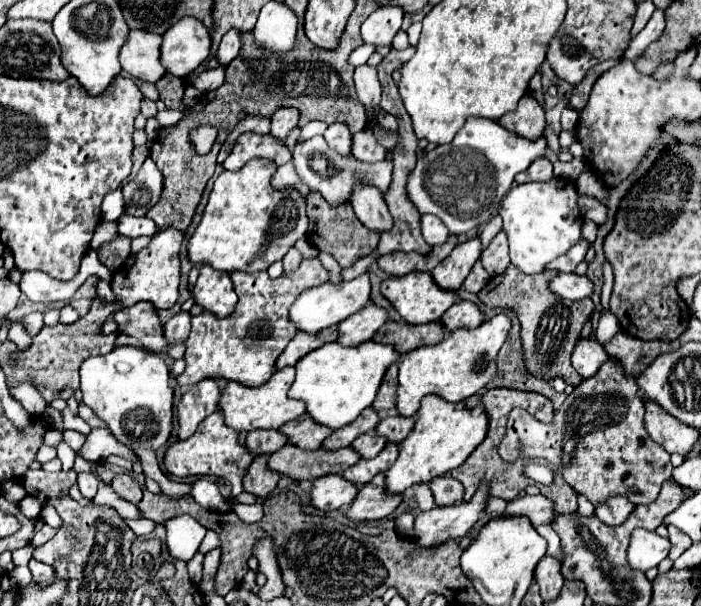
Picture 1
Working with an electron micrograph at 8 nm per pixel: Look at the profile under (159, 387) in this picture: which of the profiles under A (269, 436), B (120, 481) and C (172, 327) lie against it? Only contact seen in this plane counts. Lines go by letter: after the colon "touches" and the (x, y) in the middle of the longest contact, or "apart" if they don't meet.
A: apart
B: apart
C: apart

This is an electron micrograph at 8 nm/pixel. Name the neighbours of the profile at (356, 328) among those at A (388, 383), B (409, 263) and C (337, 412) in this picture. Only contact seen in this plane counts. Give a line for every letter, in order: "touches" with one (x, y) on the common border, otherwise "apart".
A: apart
B: apart
C: touches (354, 345)

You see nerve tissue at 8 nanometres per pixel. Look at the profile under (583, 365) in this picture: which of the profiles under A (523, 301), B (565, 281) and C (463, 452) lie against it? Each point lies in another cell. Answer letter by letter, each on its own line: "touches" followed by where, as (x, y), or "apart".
A: touches (571, 360)
B: apart
C: apart

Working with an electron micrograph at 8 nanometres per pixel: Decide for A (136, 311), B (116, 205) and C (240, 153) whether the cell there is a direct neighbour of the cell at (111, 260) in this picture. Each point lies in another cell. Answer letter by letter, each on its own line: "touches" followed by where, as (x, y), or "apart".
A: apart
B: apart
C: apart

